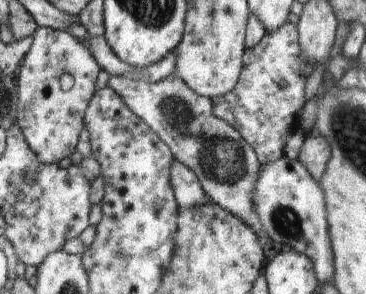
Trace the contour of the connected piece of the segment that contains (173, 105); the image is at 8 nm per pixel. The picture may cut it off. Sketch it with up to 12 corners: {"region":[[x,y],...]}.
{"region":[[176,75],[107,86],[194,171],[210,201],[267,239],[262,164]]}

